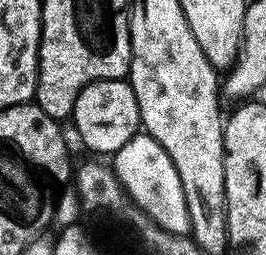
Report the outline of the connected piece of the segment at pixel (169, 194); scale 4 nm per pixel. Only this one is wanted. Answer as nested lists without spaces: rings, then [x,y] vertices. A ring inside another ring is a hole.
[[[147,134],[132,136],[118,152],[112,153],[111,160],[118,184],[125,189],[125,195],[144,215],[171,236],[184,238],[190,235],[189,211],[183,194],[183,182],[179,182],[179,174],[171,158],[167,158],[167,150],[163,150],[163,146],[155,142],[155,138]]]

